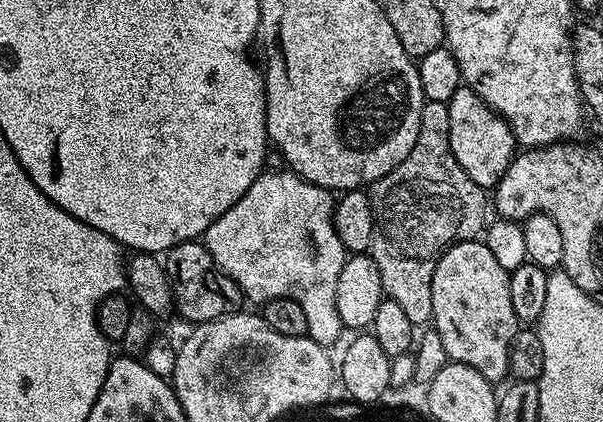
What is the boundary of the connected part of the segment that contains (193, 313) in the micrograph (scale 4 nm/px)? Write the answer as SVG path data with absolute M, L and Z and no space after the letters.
M193 240L178 244L163 255L162 265L172 285L172 301L175 313L181 314L188 324L209 322L227 314L235 314L245 305L244 293L214 264L214 256L204 246L203 241Z

